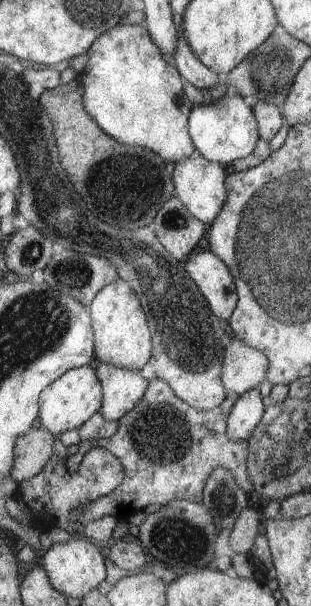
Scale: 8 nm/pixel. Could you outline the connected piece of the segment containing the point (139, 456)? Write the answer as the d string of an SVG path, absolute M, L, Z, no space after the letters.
M164 378L151 379L142 400L117 421L119 426L112 437L82 440L78 452L68 456L68 469L76 472L91 449L104 448L121 461L125 471L122 483L114 491L73 509L72 521L83 525L104 517L132 521L136 512L152 503L163 506L177 499L200 503L208 477L221 466L228 468L240 489L250 495L254 486L247 472L249 443L232 441L226 435L227 417L228 413L222 413L219 407L200 411L176 397Z

